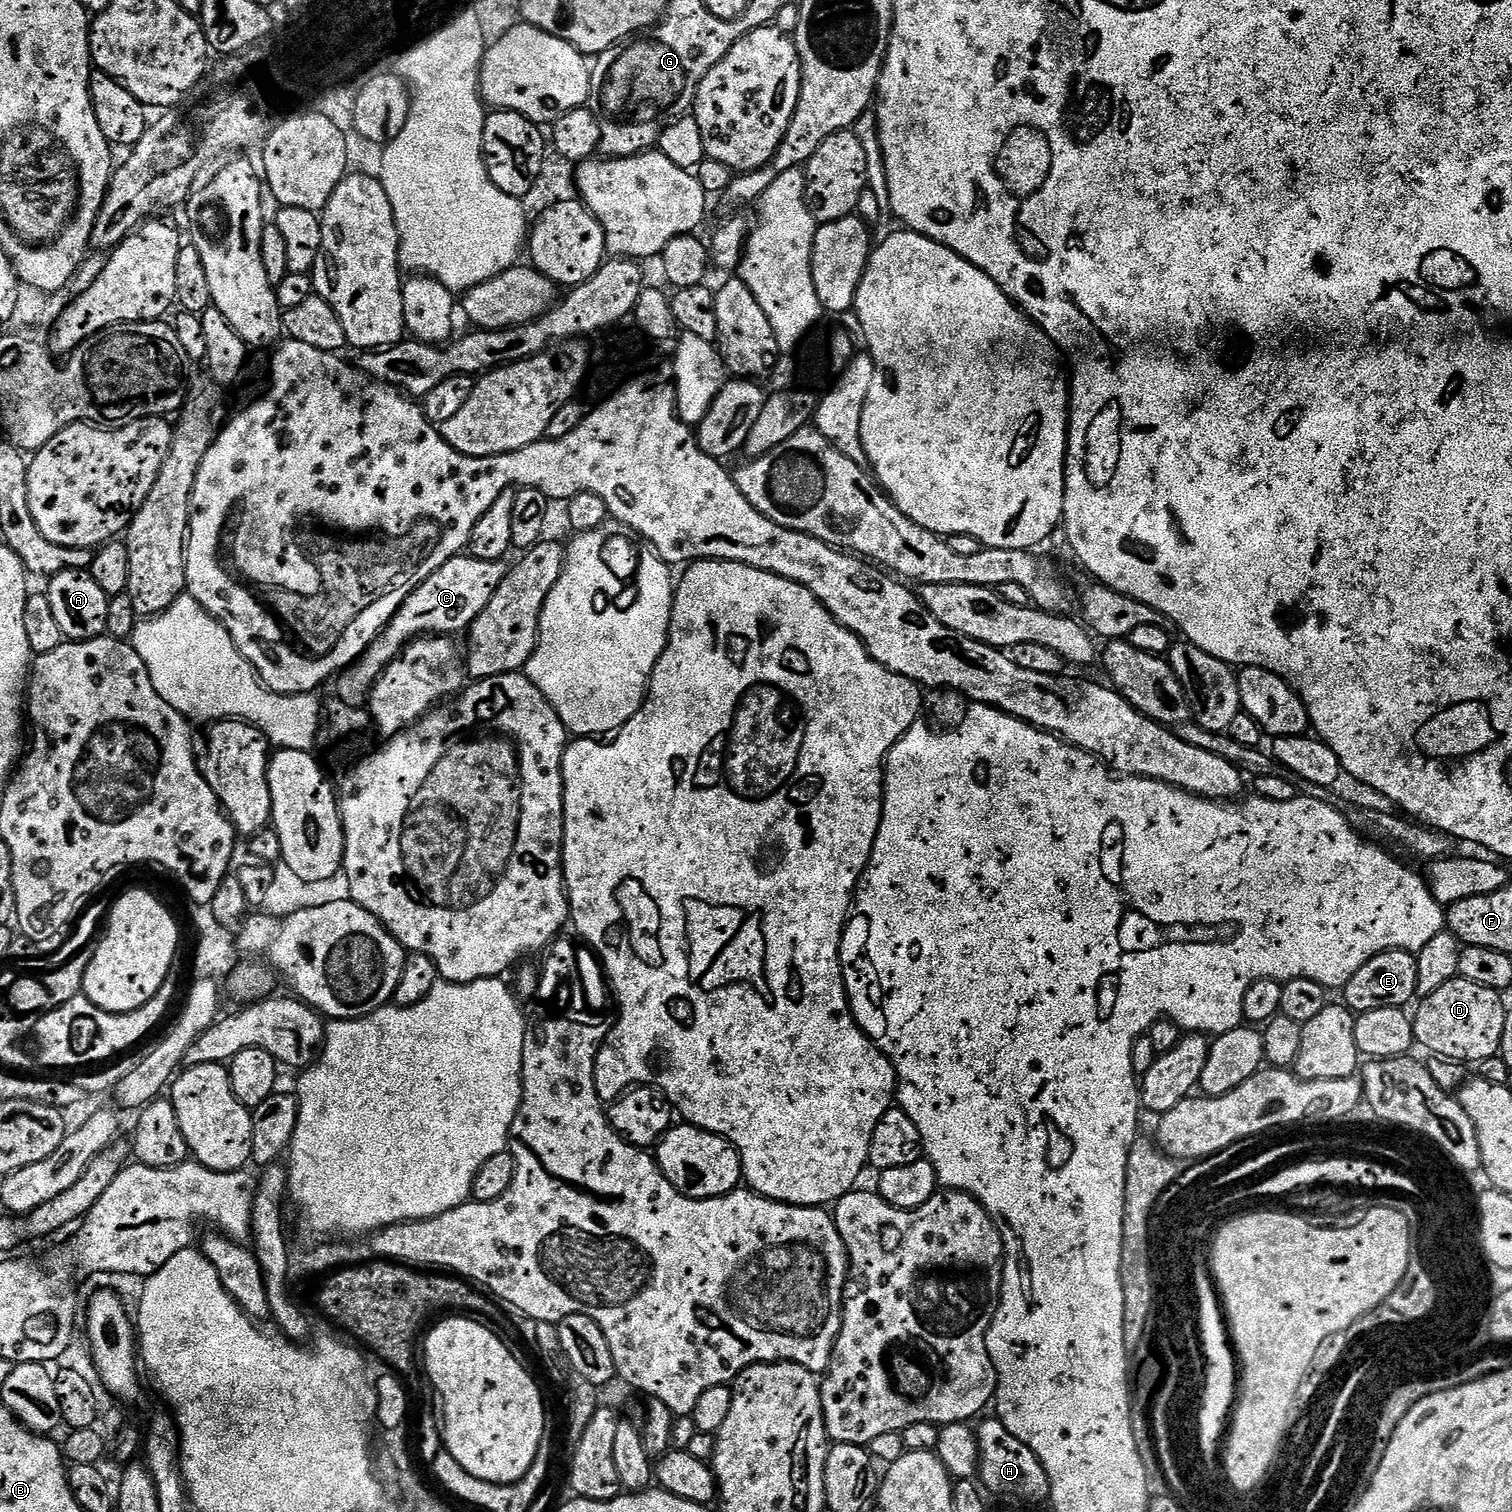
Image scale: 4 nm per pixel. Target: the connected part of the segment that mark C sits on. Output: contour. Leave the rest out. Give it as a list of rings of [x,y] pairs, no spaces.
[[[461,554],[450,558],[430,578],[421,582],[408,595],[401,606],[385,624],[383,631],[372,641],[355,663],[345,671],[340,680],[338,696],[350,705],[357,703],[359,696],[367,697],[376,679],[385,668],[404,651],[413,640],[425,634],[456,634],[463,633],[472,627],[472,623],[486,610],[486,602],[494,596],[494,590],[502,586],[502,578],[506,578],[510,564],[507,559],[483,560],[471,554]]]

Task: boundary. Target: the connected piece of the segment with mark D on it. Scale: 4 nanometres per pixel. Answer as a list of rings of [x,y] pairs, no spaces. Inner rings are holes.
[[[1463,978],[1446,982],[1446,986],[1419,1001],[1420,1009],[1414,1012],[1412,1022],[1416,1044],[1424,1047],[1425,1053],[1468,1066],[1475,1066],[1497,1055],[1502,1042],[1502,1026],[1506,1026],[1504,999],[1501,993],[1493,988],[1478,986],[1478,982]]]

